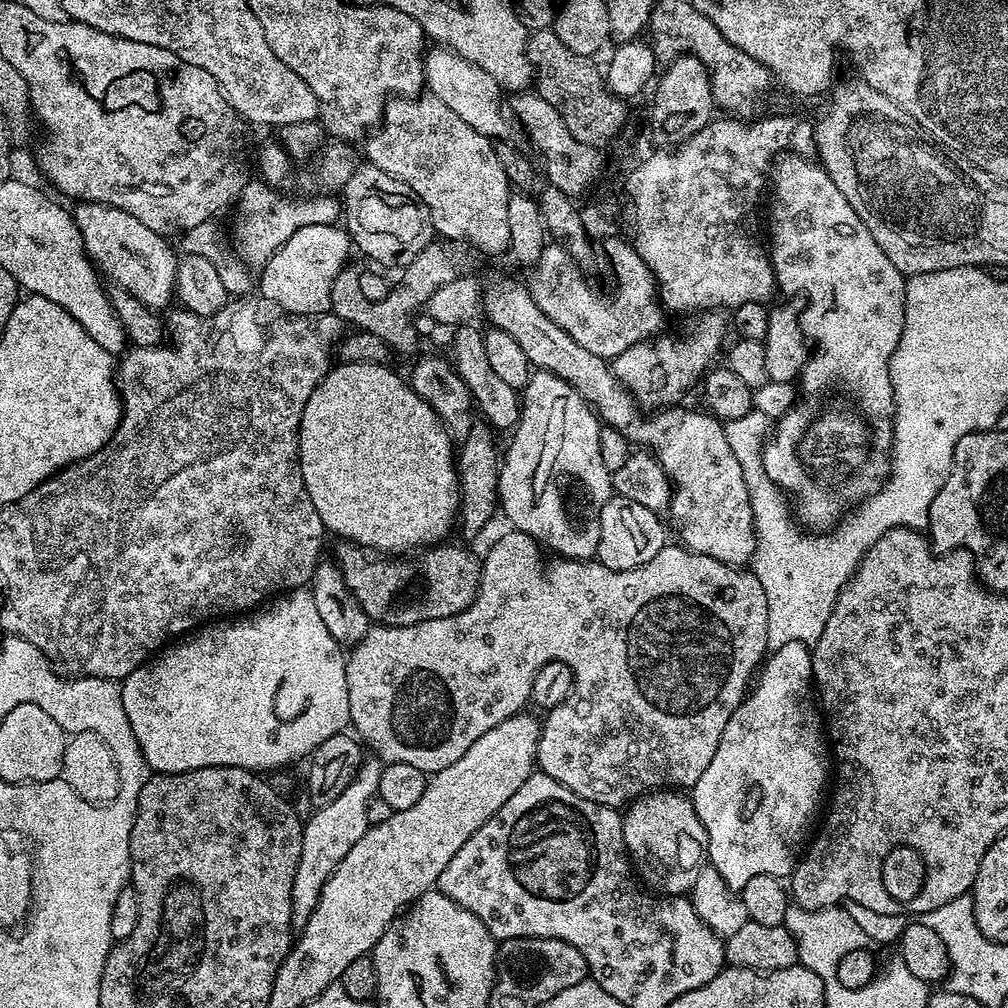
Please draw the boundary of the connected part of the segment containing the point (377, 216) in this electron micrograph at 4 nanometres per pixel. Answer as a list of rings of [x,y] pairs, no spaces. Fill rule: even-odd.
[[[367,162],[357,163],[356,169],[350,174],[350,178],[342,190],[342,216],[343,219],[348,219],[346,227],[353,245],[359,251],[361,248],[370,259],[385,264],[385,266],[380,265],[385,269],[407,269],[408,264],[414,262],[414,258],[421,250],[434,240],[430,210],[420,201],[418,194],[414,194],[414,190],[410,190],[410,186],[406,186],[406,182],[386,174],[386,170],[378,170],[378,166]]]

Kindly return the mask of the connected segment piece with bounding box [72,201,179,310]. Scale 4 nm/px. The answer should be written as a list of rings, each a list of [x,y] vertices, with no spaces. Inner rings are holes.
[[[79,201],[73,207],[72,213],[79,233],[82,234],[84,250],[89,259],[101,273],[106,272],[117,287],[125,288],[132,297],[138,298],[140,302],[153,310],[161,310],[160,308],[169,301],[173,301],[179,259],[177,253],[174,254],[169,245],[171,243],[165,237],[143,225],[134,215],[118,210],[117,207],[109,207],[108,204]]]

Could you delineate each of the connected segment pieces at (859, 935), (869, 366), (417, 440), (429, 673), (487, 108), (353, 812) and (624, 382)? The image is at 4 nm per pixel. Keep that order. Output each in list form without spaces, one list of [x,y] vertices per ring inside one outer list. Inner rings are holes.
[[[792,906],[785,914],[783,927],[787,928],[796,940],[797,961],[804,967],[814,970],[814,974],[818,974],[818,978],[822,978],[824,1000],[832,1000],[832,992],[845,992],[848,988],[842,986],[842,982],[838,982],[838,962],[842,962],[842,958],[846,954],[850,954],[850,950],[868,948],[870,941],[865,931],[854,922],[854,919],[850,918],[844,907],[806,910]],[[804,932],[808,932],[808,936],[812,936],[812,940],[804,942]]]
[[[781,155],[775,161],[774,167],[770,172],[772,201],[769,204],[767,201],[766,204],[766,232],[767,235],[768,232],[772,235],[770,255],[772,258],[772,270],[776,275],[777,289],[781,293],[783,291],[801,292],[804,295],[804,309],[801,307],[798,315],[800,318],[800,333],[804,335],[805,341],[810,345],[810,351],[807,353],[803,368],[798,373],[798,399],[783,416],[775,421],[770,435],[762,445],[764,472],[774,481],[781,493],[787,494],[789,497],[792,495],[796,499],[796,512],[794,508],[794,516],[805,529],[832,530],[840,523],[845,513],[855,508],[860,501],[868,499],[872,493],[877,492],[880,485],[888,479],[890,457],[892,454],[892,417],[894,415],[892,383],[888,373],[888,362],[901,334],[906,277],[903,272],[898,270],[898,266],[894,266],[894,262],[890,262],[890,258],[886,258],[886,254],[882,254],[882,246],[878,246],[878,242],[874,242],[870,230],[866,230],[862,218],[858,218],[858,214],[854,214],[850,202],[846,202],[846,198],[842,198],[842,190],[838,190],[838,186],[834,186],[834,182],[826,174],[824,167],[803,156],[787,155]],[[848,452],[852,452],[852,472],[848,472]]]
[[[343,362],[337,363],[336,365],[329,367],[328,372],[324,375],[324,381],[317,384],[314,391],[310,394],[310,398],[306,402],[306,406],[302,410],[302,422],[300,423],[300,469],[302,470],[302,478],[306,482],[306,494],[310,494],[310,502],[314,502],[314,510],[318,510],[318,518],[322,518],[325,529],[329,533],[332,532],[344,542],[351,542],[354,544],[359,544],[361,548],[366,548],[369,550],[375,550],[380,554],[408,554],[415,544],[420,544],[419,546],[435,546],[445,539],[444,536],[448,531],[453,531],[454,525],[458,520],[458,509],[460,507],[460,486],[456,478],[456,462],[454,459],[454,441],[451,436],[448,435],[448,431],[444,429],[444,425],[441,424],[439,418],[434,414],[432,407],[419,396],[412,388],[411,383],[407,379],[404,380],[396,372],[391,372],[391,367],[382,364],[346,364]]]
[[[507,530],[492,545],[488,548],[488,553],[483,553],[482,563],[480,566],[480,590],[476,594],[476,600],[470,605],[466,611],[454,614],[450,618],[434,618],[433,620],[423,620],[414,626],[392,626],[390,624],[376,624],[369,627],[369,630],[357,644],[351,645],[350,651],[347,653],[344,665],[346,666],[346,690],[350,694],[350,718],[352,719],[351,727],[354,729],[355,735],[359,737],[365,745],[368,744],[373,748],[375,755],[381,761],[391,762],[401,760],[406,762],[406,766],[418,766],[418,770],[422,770],[425,774],[435,774],[445,769],[446,766],[453,765],[482,736],[487,730],[492,730],[494,726],[498,726],[500,722],[504,722],[506,718],[517,715],[516,711],[516,672],[520,670],[522,674],[532,672],[534,670],[534,662],[532,660],[557,660],[564,662],[570,668],[573,674],[572,692],[563,702],[556,708],[547,709],[546,715],[543,717],[540,725],[540,741],[538,742],[538,750],[536,751],[536,762],[539,771],[546,773],[550,778],[554,778],[554,782],[562,782],[562,786],[566,786],[570,790],[574,790],[574,794],[578,794],[582,798],[586,798],[595,804],[604,804],[608,808],[619,809],[621,806],[627,805],[629,802],[636,800],[637,797],[643,796],[653,790],[660,790],[665,785],[671,786],[676,790],[691,790],[698,782],[698,778],[702,778],[702,774],[706,770],[706,766],[710,766],[710,761],[714,758],[714,750],[718,750],[718,742],[722,742],[722,730],[726,730],[726,722],[730,722],[730,718],[734,714],[734,710],[738,710],[738,706],[744,701],[746,693],[749,691],[750,685],[754,680],[754,673],[761,667],[762,661],[765,659],[768,647],[768,611],[766,610],[766,594],[762,591],[762,582],[758,582],[756,573],[751,570],[745,570],[740,566],[731,564],[723,564],[718,562],[718,558],[710,558],[706,554],[698,554],[692,552],[689,548],[685,548],[676,542],[665,543],[662,550],[658,550],[658,554],[654,554],[654,558],[650,558],[650,562],[646,562],[637,568],[630,570],[610,570],[604,564],[591,560],[566,560],[563,558],[553,559],[553,564],[548,568],[548,576],[544,573],[544,560],[542,549],[537,544],[534,538],[530,538],[530,534],[518,532],[515,530]]]
[[[439,46],[429,47],[424,54],[424,83],[427,91],[436,96],[442,106],[450,106],[450,110],[454,110],[454,114],[458,114],[466,126],[474,126],[478,134],[489,138],[511,134],[513,121],[505,109],[505,113],[500,109],[500,83],[490,78],[486,70],[466,62],[466,58],[457,52]]]
[[[376,758],[365,759],[356,772],[356,777],[326,806],[315,809],[312,817],[303,821],[304,833],[302,834],[302,858],[298,858],[298,870],[294,874],[294,890],[292,891],[292,926],[293,929],[303,929],[310,918],[314,906],[318,906],[320,892],[326,886],[330,874],[350,854],[354,842],[362,838],[369,830],[367,807],[372,799],[377,797],[378,778],[382,767],[381,761]]]
[[[704,310],[697,316],[700,317],[693,322],[692,329],[685,334],[684,340],[671,340],[665,334],[660,334],[612,357],[610,367],[614,378],[639,407],[640,404],[644,407],[641,409],[659,410],[679,405],[680,396],[687,394],[692,380],[699,381],[703,377],[724,338],[726,316],[720,310]]]

